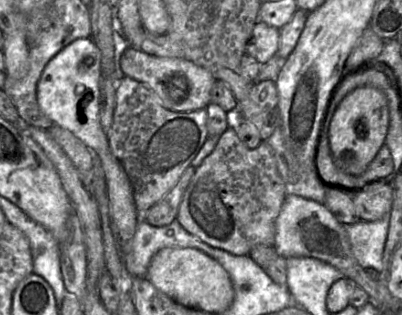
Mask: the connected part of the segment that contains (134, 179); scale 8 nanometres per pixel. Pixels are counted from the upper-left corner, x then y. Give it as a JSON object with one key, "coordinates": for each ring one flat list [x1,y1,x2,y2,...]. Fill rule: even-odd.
{"coordinates":[[125,76,116,89,108,140,132,188,138,222,178,182,208,138,206,109,174,112,165,108,145,84]]}

